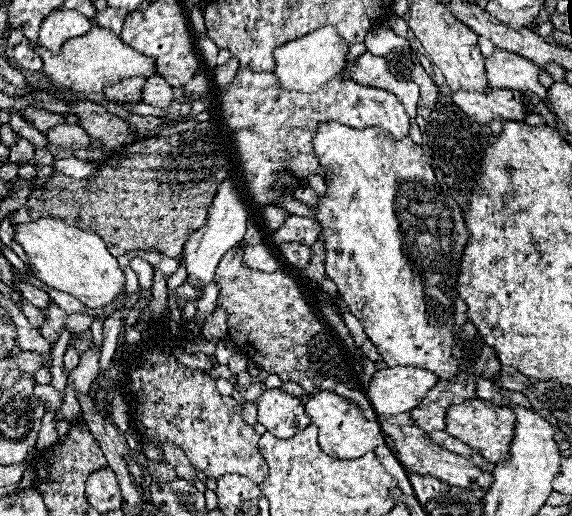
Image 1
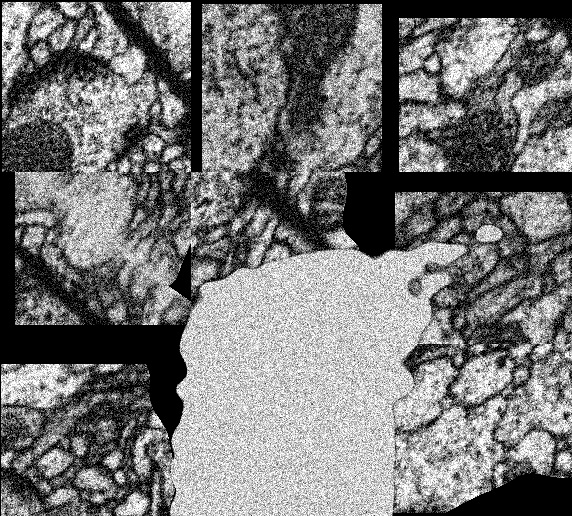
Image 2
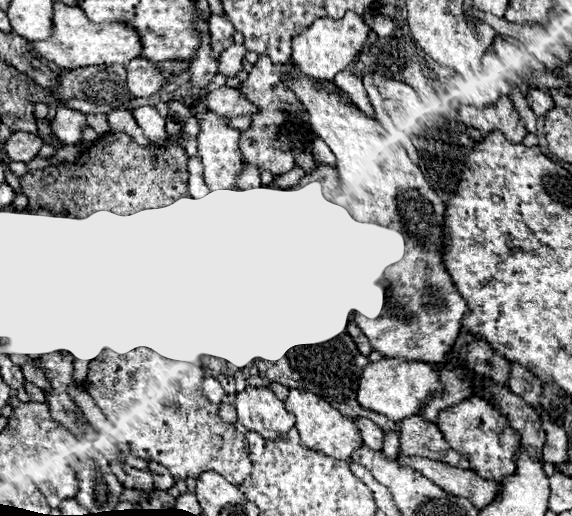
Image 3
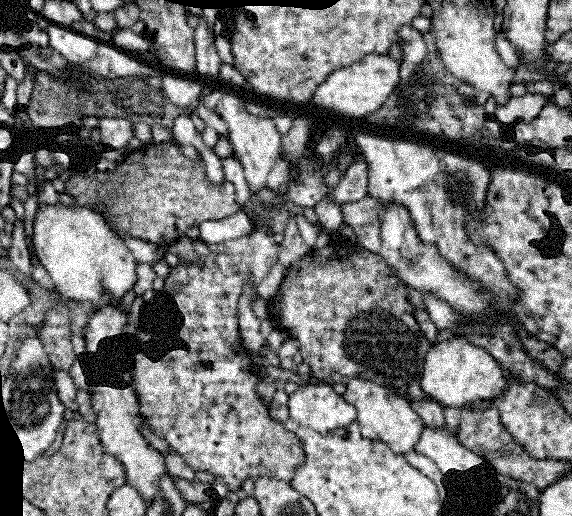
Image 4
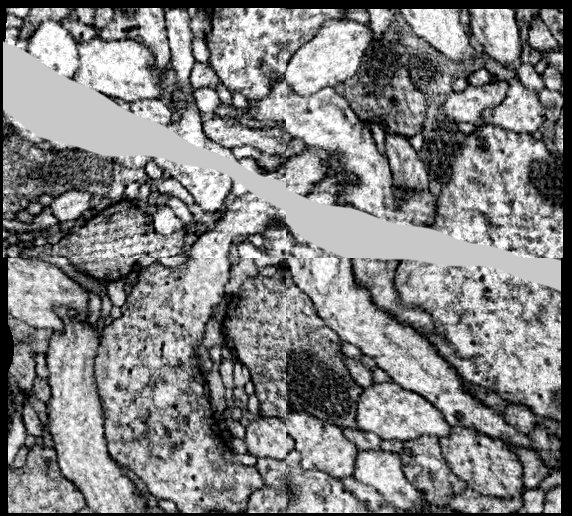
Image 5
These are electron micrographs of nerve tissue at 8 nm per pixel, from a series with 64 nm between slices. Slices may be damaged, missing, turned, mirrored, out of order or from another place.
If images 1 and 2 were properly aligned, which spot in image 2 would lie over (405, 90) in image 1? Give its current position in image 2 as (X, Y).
(526, 95)

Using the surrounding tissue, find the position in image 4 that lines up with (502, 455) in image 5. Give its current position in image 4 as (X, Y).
(559, 418)

